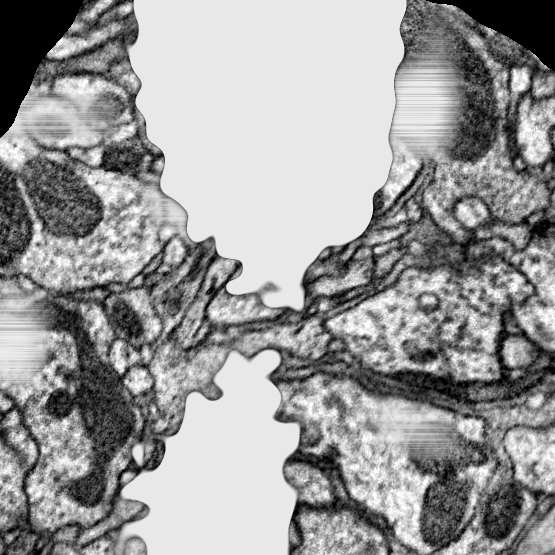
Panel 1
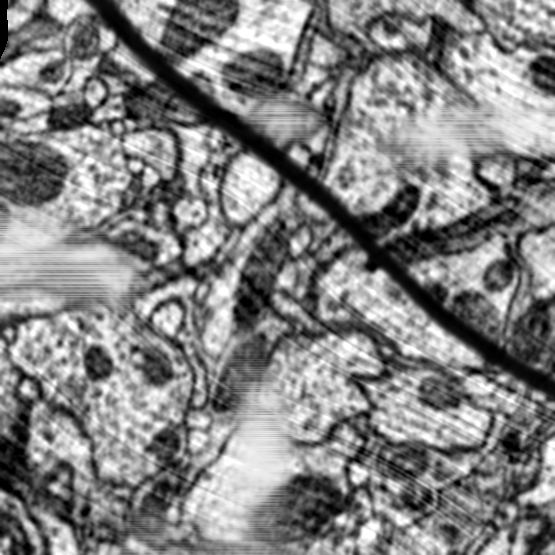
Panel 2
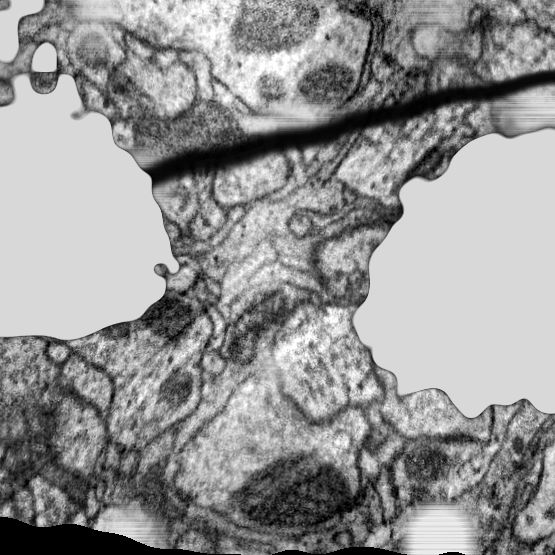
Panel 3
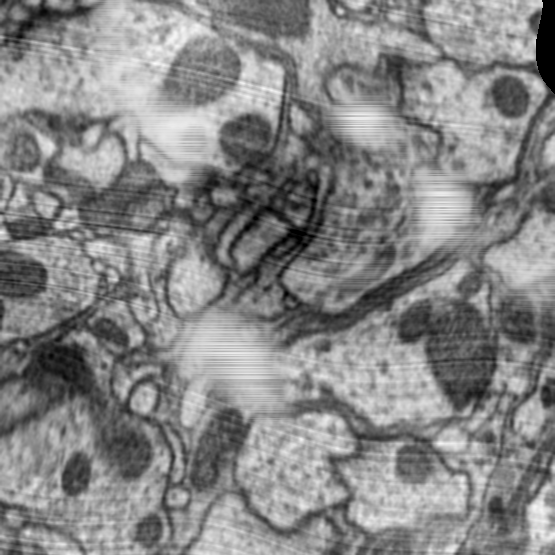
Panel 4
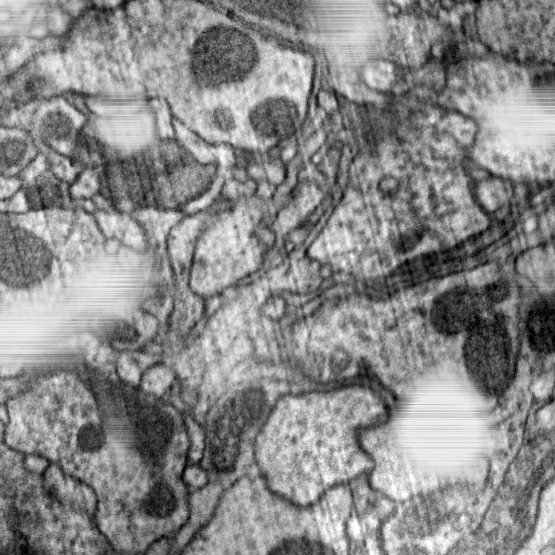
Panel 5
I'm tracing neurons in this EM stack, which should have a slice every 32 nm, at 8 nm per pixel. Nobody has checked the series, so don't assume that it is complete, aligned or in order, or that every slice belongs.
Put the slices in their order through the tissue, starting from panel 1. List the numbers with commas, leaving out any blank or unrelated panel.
1, 5, 3, 4, 2

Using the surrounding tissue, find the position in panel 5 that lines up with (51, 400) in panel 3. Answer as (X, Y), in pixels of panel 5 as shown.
(34, 509)

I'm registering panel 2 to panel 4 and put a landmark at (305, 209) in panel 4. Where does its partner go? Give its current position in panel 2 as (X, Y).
(323, 131)

